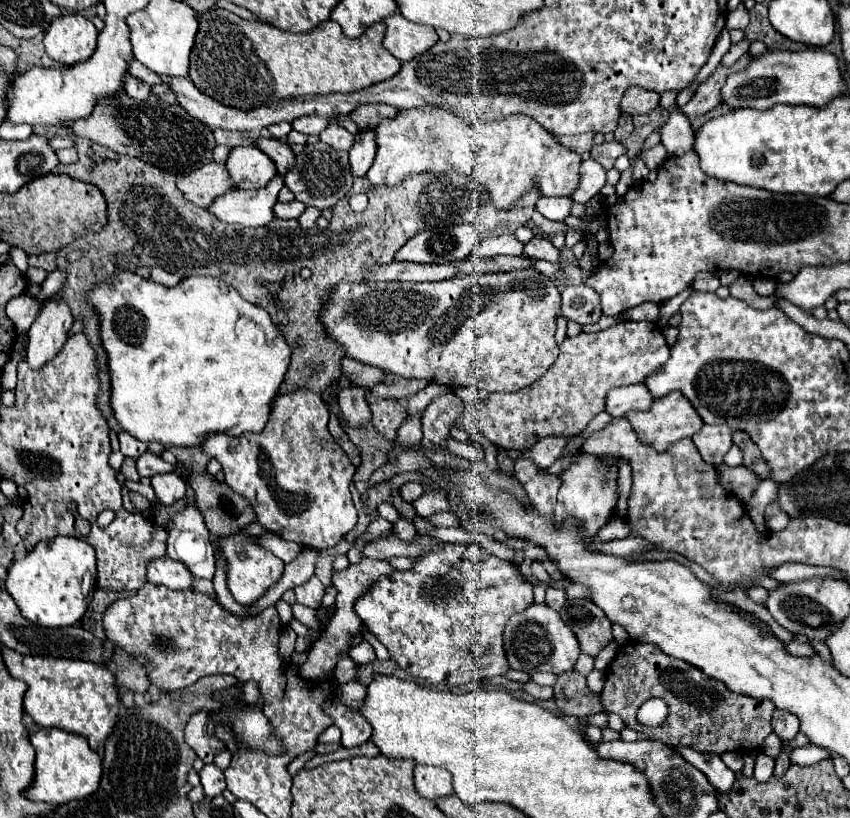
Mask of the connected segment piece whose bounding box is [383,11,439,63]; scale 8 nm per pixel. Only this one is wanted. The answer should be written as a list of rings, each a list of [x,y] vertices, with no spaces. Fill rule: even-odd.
[[[399,11],[389,15],[385,23],[387,23],[387,31],[383,45],[391,55],[399,57],[403,63],[419,57],[439,39],[433,27],[407,21]]]

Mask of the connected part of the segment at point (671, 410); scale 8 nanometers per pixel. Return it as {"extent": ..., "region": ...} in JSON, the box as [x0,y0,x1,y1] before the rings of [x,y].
{"extent":[625,393,703,451],"region":[[[669,393],[661,399],[655,399],[649,411],[631,411],[625,417],[631,423],[631,427],[635,429],[639,441],[645,445],[651,445],[655,451],[665,451],[665,447],[669,447],[671,443],[675,443],[683,437],[691,437],[695,431],[699,431],[703,427],[703,421],[699,419],[697,411],[691,407],[689,399],[679,393]]]}

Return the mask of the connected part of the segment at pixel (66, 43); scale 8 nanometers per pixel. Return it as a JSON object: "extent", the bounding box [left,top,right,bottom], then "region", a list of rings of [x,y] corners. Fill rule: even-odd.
{"extent":[43,13,97,65],"region":[[[81,13],[61,15],[49,25],[43,45],[53,61],[65,65],[83,63],[97,47],[97,29]]]}

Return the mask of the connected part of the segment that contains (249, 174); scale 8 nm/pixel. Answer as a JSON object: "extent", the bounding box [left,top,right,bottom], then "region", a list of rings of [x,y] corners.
{"extent":[225,145,277,189],"region":[[[239,145],[229,151],[225,161],[231,183],[237,189],[261,189],[277,175],[271,159],[255,145]]]}

